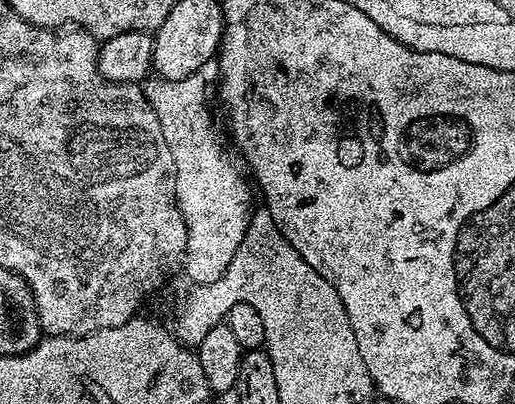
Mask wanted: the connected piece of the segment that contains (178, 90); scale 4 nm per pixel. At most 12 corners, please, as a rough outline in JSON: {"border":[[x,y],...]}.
{"border":[[201,73],[150,76],[146,98],[176,164],[184,274],[224,276],[251,187],[210,123]]}

